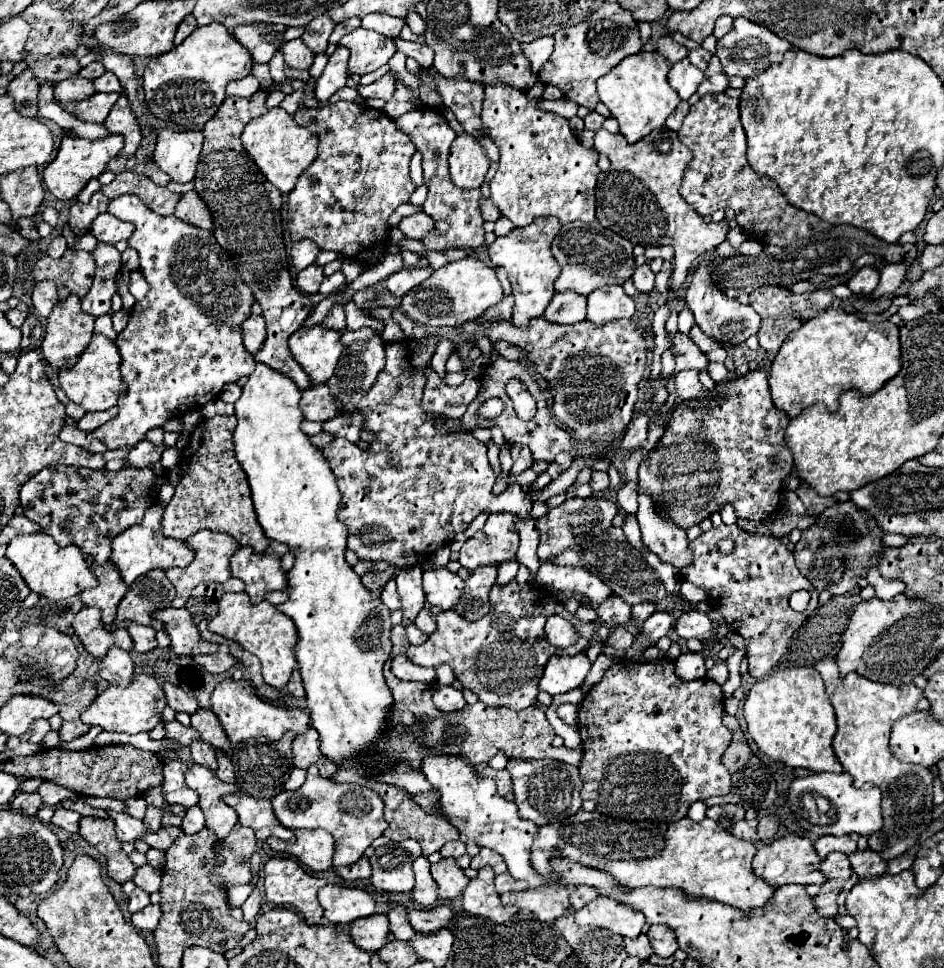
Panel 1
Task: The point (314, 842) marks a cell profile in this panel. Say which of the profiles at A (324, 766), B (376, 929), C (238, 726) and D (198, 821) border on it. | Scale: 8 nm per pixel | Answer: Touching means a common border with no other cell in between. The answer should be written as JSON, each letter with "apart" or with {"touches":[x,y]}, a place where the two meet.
{"A":"apart","B":"apart","C":"apart","D":"apart"}

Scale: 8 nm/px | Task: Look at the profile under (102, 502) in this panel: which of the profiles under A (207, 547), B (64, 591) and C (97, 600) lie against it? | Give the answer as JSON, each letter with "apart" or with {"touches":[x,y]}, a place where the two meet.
{"A":"apart","B":{"touches":[64,545]},"C":{"touches":[94,560]}}

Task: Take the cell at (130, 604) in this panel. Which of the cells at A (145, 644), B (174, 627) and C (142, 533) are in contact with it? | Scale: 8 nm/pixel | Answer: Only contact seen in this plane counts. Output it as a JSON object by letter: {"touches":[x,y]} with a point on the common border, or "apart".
{"A":{"touches":[143,624]},"B":{"touches":[157,619]},"C":{"touches":[146,573]}}

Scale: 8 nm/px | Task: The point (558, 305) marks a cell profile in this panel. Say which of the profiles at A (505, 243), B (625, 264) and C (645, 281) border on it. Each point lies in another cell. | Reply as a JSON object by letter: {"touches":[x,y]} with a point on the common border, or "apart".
{"A":{"touches":[549,303]},"B":{"touches":[572,291]},"C":"apart"}

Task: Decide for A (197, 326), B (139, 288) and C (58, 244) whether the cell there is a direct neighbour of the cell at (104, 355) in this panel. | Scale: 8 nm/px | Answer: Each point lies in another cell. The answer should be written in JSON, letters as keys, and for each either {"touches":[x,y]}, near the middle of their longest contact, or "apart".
{"A":{"touches":[121,372]},"B":"apart","C":"apart"}

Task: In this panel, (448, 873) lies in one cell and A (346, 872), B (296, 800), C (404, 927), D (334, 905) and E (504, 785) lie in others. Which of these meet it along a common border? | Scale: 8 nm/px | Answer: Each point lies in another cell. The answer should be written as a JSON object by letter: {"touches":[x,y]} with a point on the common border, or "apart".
{"A":"apart","B":"apart","C":"apart","D":"apart","E":"apart"}

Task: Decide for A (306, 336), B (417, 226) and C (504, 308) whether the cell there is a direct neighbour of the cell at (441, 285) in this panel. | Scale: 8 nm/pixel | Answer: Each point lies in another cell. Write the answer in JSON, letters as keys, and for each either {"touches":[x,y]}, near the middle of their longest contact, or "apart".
{"A":"apart","B":"apart","C":{"touches":[491,306]}}

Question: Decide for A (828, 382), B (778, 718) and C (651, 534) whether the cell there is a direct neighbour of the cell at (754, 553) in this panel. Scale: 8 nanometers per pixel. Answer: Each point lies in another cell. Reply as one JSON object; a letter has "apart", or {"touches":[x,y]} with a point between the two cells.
{"A":"apart","B":{"touches":[767,675]},"C":{"touches":[692,558]}}

